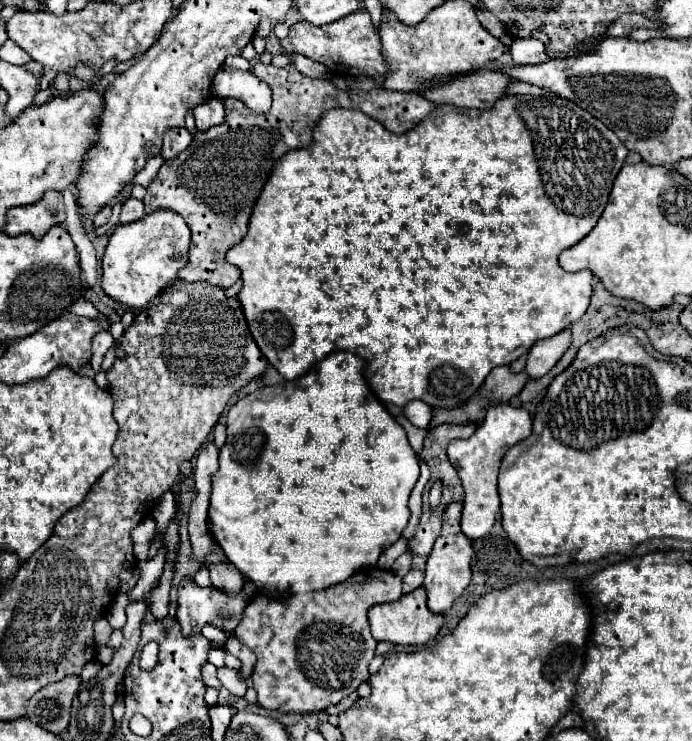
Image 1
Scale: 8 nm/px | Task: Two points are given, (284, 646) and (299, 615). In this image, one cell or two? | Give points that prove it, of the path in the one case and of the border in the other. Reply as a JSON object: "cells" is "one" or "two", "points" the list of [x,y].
{"cells":"one","points":[[285,647]]}

